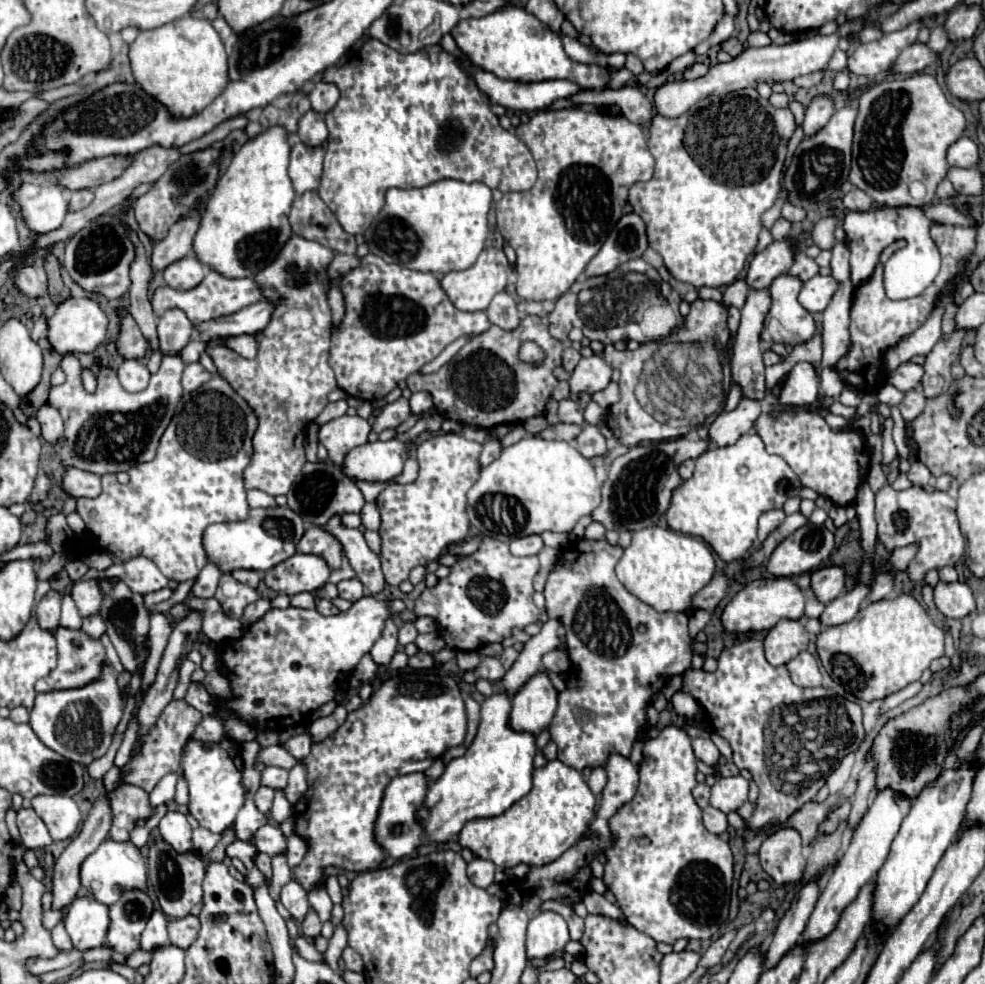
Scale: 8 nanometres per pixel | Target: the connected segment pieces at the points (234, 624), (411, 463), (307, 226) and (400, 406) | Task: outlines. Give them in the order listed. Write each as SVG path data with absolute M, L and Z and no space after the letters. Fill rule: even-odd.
M188 598L188 604L194 610L204 610L202 614L202 632L214 642L224 642L224 640L236 640L242 634L242 622L236 618L230 618L220 602L216 598L204 600L204 598Z
M407 441L405 443L405 448L408 460L405 461L403 472L402 474L400 474L400 476L397 476L396 478L394 478L394 480L390 482L407 484L416 480L418 476L419 465L416 456L417 447L412 441Z
M316 190L296 196L290 212L290 222L294 234L306 240L316 240L334 252L356 252L354 236L342 230L336 216L328 210Z
M402 396L402 398L398 398L398 400L392 402L392 404L388 404L388 406L382 410L382 414L380 414L380 416L376 418L376 422L374 422L374 430L380 432L380 430L384 430L384 428L398 428L404 420L410 418L410 414L412 414L410 404L408 404L408 400Z

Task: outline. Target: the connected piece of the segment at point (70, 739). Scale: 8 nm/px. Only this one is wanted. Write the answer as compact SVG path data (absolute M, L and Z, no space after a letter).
M102 664L100 678L82 686L68 690L52 690L36 696L36 704L30 710L30 726L36 736L52 750L62 754L72 762L84 766L92 760L102 758L108 748L118 722L124 716L124 696L120 692L112 664Z

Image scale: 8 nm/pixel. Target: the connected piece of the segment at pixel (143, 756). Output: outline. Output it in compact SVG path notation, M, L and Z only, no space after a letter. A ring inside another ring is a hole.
M172 700L164 714L158 718L152 734L148 734L143 738L143 744L138 751L132 751L129 761L121 768L124 774L124 782L140 786L142 790L150 792L158 780L170 772L181 771L181 753L183 745L190 738L192 730L196 728L196 722L200 722L202 714L198 710L194 710L192 706L188 706L184 700Z

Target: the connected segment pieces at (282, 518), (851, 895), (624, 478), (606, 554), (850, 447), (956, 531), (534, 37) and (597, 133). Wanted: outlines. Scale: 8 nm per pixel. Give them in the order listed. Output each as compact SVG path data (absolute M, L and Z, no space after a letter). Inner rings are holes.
M288 506L252 508L248 518L242 522L222 522L208 526L208 530L204 532L204 548L208 550L210 562L216 562L224 572L232 570L232 566L268 572L296 554L296 546L302 536L304 522Z
M884 788L876 794L872 806L866 810L866 814L862 816L862 820L858 822L858 826L854 830L850 848L844 852L844 856L834 866L830 880L826 882L826 886L818 898L818 904L816 904L812 916L810 916L810 922L802 934L804 938L808 938L808 942L820 940L826 934L830 934L834 930L842 910L856 898L858 890L878 874L878 870L886 862L886 856L890 852L890 844L892 844L894 836L898 834L904 816L910 810L910 804L912 804L910 798L906 798L902 792L896 792L892 788Z
M664 440L664 442L646 442L630 448L624 456L616 458L610 466L608 480L602 484L602 504L592 512L592 518L602 522L606 530L642 530L654 526L660 516L670 506L672 490L682 482L678 476L678 466L688 458L698 458L710 446L710 440Z
M582 538L582 540L578 540L578 542L574 544L574 554L576 554L576 558L574 558L574 560L558 560L556 566L554 566L554 568L550 570L550 574L548 574L546 588L544 588L546 612L548 612L548 616L554 618L554 620L560 620L562 626L564 626L564 630L566 630L568 656L570 656L572 670L574 670L574 676L572 676L570 680L572 680L572 684L578 684L578 686L580 686L580 688L576 688L576 690L564 690L564 692L558 694L558 710L556 710L556 714L554 714L554 718L552 718L550 734L552 734L552 740L558 744L558 760L560 760L562 764L566 764L566 766L578 770L578 772L582 772L584 768L598 768L598 766L604 766L606 756L608 756L612 750L616 750L618 754L630 756L632 744L636 742L640 730L642 730L644 724L646 724L644 706L650 704L652 696L654 696L656 692L660 692L672 676L682 674L682 672L690 666L692 656L694 656L694 652L692 652L692 636L690 636L690 632L688 632L688 614L686 614L686 612L664 612L664 614L660 614L660 612L656 612L652 606L648 606L648 604L644 604L642 600L638 600L634 594L630 594L630 592L624 588L624 584L618 580L614 568L616 568L616 564L618 564L622 552L624 552L624 550L622 550L620 546L612 546L606 538L596 540L596 542ZM640 624L646 628L644 632L638 630Z
M784 408L762 412L756 422L756 434L770 454L778 454L790 464L802 486L830 498L836 506L852 504L868 468L866 440L858 430L834 432L814 408Z
M884 484L884 488L876 492L876 522L878 540L886 550L910 544L918 546L914 560L908 564L908 576L912 582L922 584L926 572L940 570L944 566L956 566L964 556L964 538L956 520L956 500L948 492L926 492L922 486L894 490L890 484Z
M508 6L504 10L486 14L482 18L468 18L452 28L452 36L466 58L498 78L516 82L544 82L544 80L570 80L582 90L604 90L610 82L610 70L598 64L580 64L568 58L560 34L552 32L536 16L524 8Z
M556 110L536 112L532 122L516 128L520 140L530 148L538 164L538 180L526 192L508 192L496 202L498 230L504 240L516 250L516 294L524 300L556 300L576 282L586 264L598 254L614 226L616 212L622 212L628 200L628 188L644 180L644 156L648 154L644 128L628 122L622 114Z

